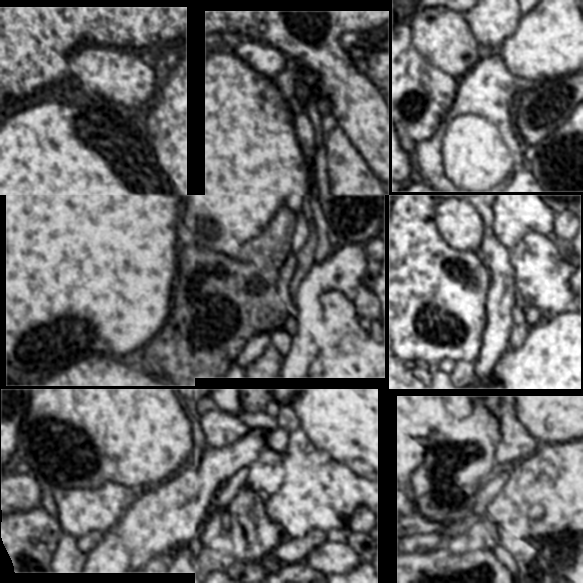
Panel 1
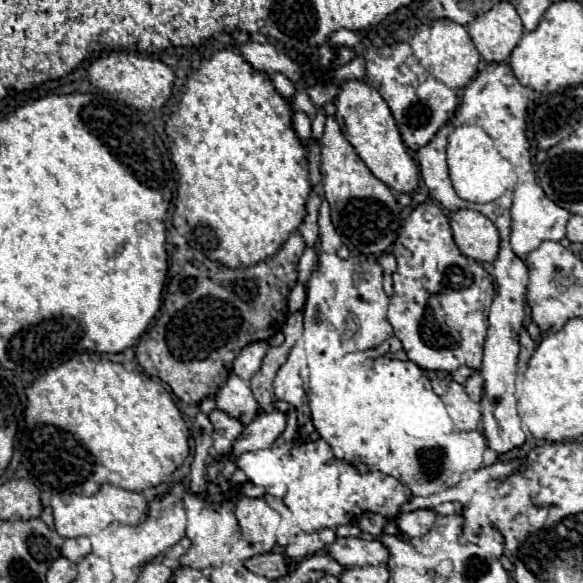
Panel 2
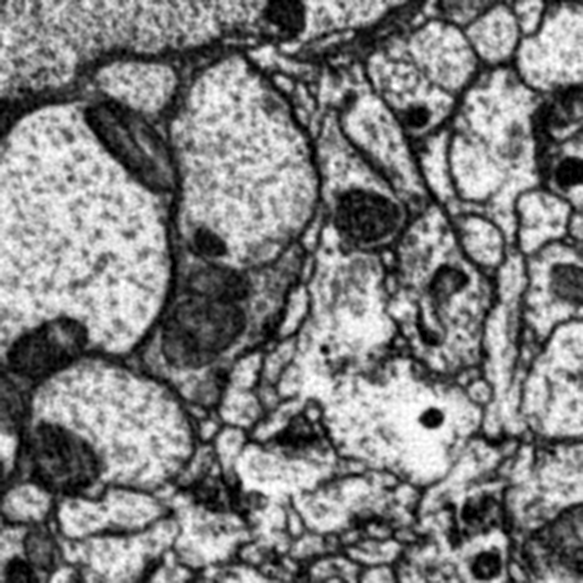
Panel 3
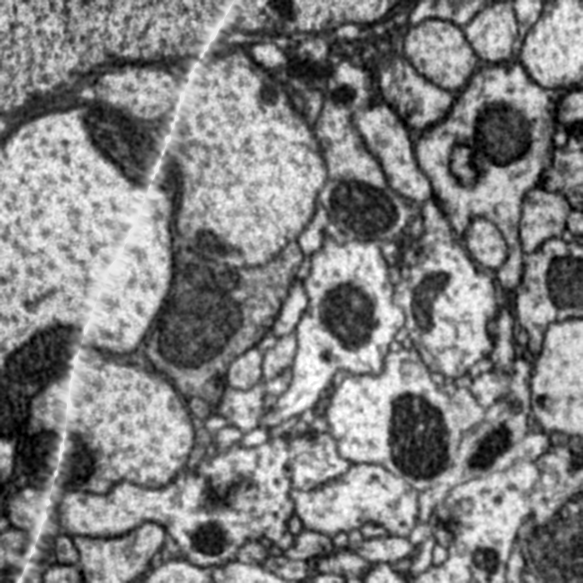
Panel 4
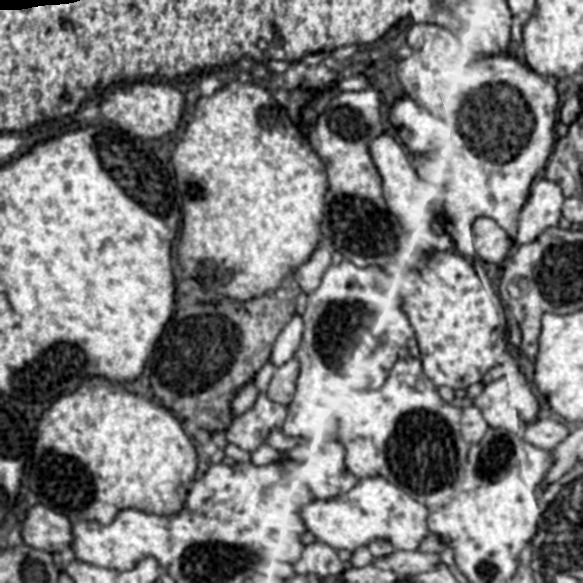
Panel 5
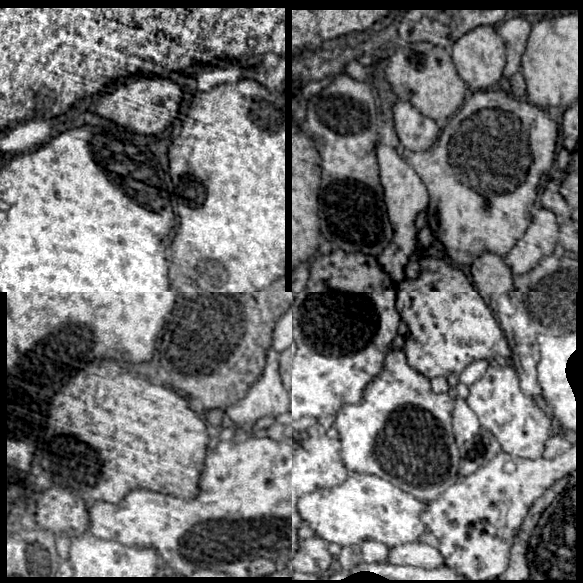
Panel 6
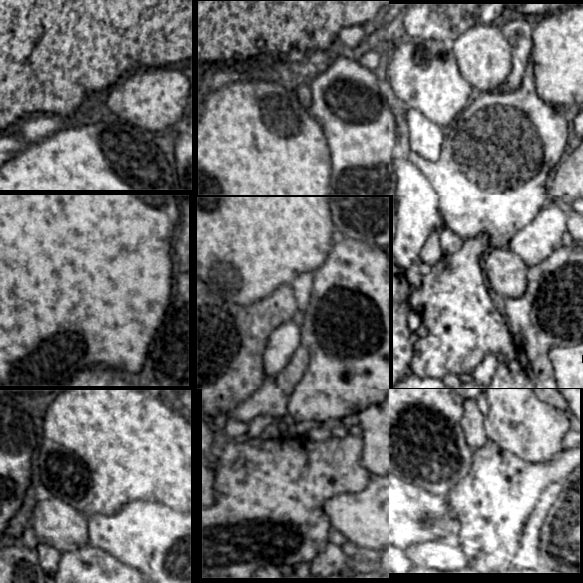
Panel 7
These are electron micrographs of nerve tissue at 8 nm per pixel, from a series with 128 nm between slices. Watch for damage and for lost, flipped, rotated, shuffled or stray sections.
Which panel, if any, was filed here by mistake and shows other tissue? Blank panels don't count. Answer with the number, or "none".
none

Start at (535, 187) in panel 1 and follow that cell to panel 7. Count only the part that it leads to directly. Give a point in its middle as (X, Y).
(534, 243)

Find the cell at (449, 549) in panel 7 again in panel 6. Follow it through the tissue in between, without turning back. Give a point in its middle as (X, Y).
(417, 554)

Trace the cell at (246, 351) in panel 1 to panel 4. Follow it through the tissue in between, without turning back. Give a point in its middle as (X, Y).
(246, 371)

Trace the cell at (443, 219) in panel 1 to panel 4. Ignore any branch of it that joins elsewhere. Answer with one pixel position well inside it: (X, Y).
(485, 243)

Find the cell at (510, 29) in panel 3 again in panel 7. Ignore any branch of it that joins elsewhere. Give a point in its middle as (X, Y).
(485, 56)

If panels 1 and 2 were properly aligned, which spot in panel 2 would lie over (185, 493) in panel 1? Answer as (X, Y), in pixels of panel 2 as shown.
(177, 497)

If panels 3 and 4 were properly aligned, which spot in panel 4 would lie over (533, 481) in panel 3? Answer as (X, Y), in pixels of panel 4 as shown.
(535, 476)

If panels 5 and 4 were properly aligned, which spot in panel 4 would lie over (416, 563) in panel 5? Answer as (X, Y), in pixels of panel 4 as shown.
(413, 553)

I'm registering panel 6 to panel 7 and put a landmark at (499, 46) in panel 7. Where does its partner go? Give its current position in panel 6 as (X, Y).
(493, 52)

